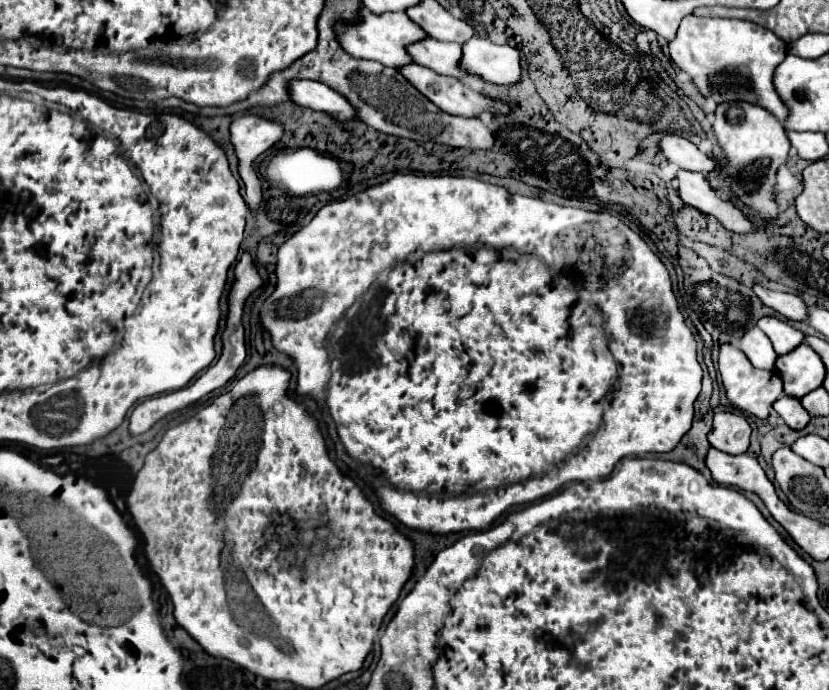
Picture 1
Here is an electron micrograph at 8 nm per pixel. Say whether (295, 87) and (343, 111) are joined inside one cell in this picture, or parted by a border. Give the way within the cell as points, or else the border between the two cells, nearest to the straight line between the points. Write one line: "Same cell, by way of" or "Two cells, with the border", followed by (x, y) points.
Same cell, by way of (337, 106), (344, 110)

